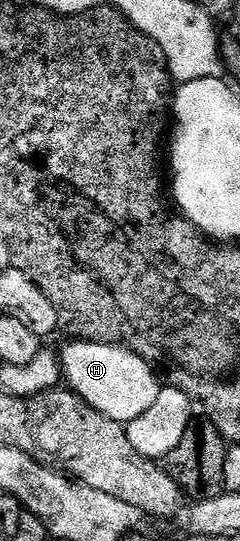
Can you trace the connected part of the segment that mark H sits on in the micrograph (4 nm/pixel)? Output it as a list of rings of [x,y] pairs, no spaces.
[[[70,342],[70,345],[60,352],[60,359],[65,383],[70,383],[67,384],[69,391],[88,402],[88,406],[92,406],[100,414],[123,426],[140,418],[146,410],[152,410],[158,398],[159,373],[147,360],[132,354],[126,348],[119,348],[117,344]]]

